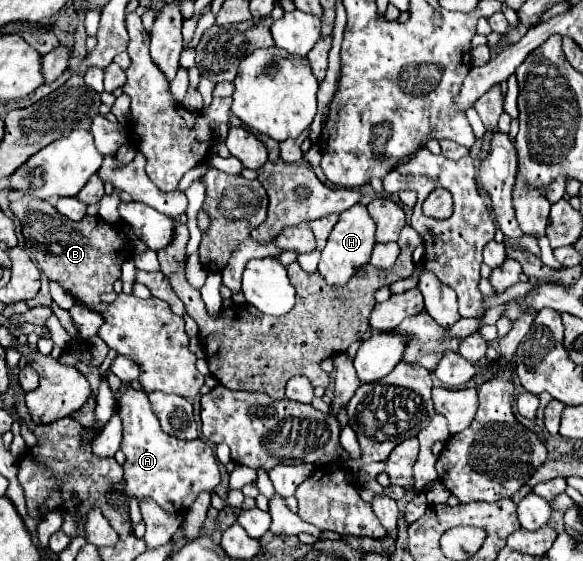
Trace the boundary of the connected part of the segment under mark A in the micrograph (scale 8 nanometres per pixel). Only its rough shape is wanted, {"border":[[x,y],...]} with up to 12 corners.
{"border":[[148,394],[118,396],[124,488],[106,500],[154,500],[186,514],[220,484],[204,440],[162,432]]}

